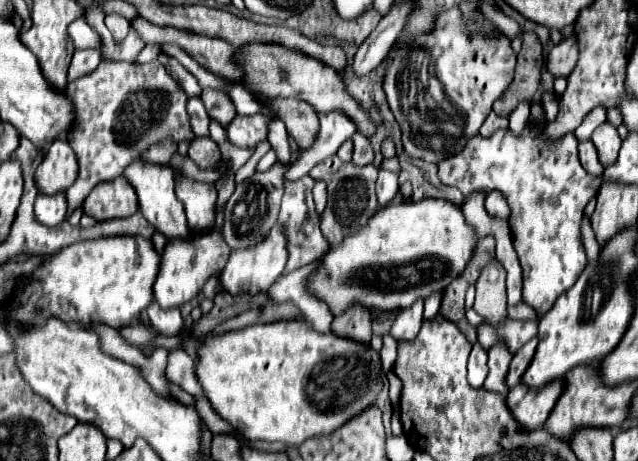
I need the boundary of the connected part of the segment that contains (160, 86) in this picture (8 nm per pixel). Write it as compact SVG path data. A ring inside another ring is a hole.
M101 61L101 65L83 79L77 79L75 83L67 85L67 95L73 99L77 109L77 123L71 131L69 143L77 155L79 161L79 177L71 185L71 189L65 193L67 197L67 217L83 205L85 197L91 193L91 189L103 181L111 181L115 177L121 177L125 167L129 167L135 159L139 159L151 145L163 143L171 139L175 145L181 141L193 141L195 135L189 125L187 115L187 93L179 87L179 83L165 71L165 67L159 61L135 65L127 61Z

